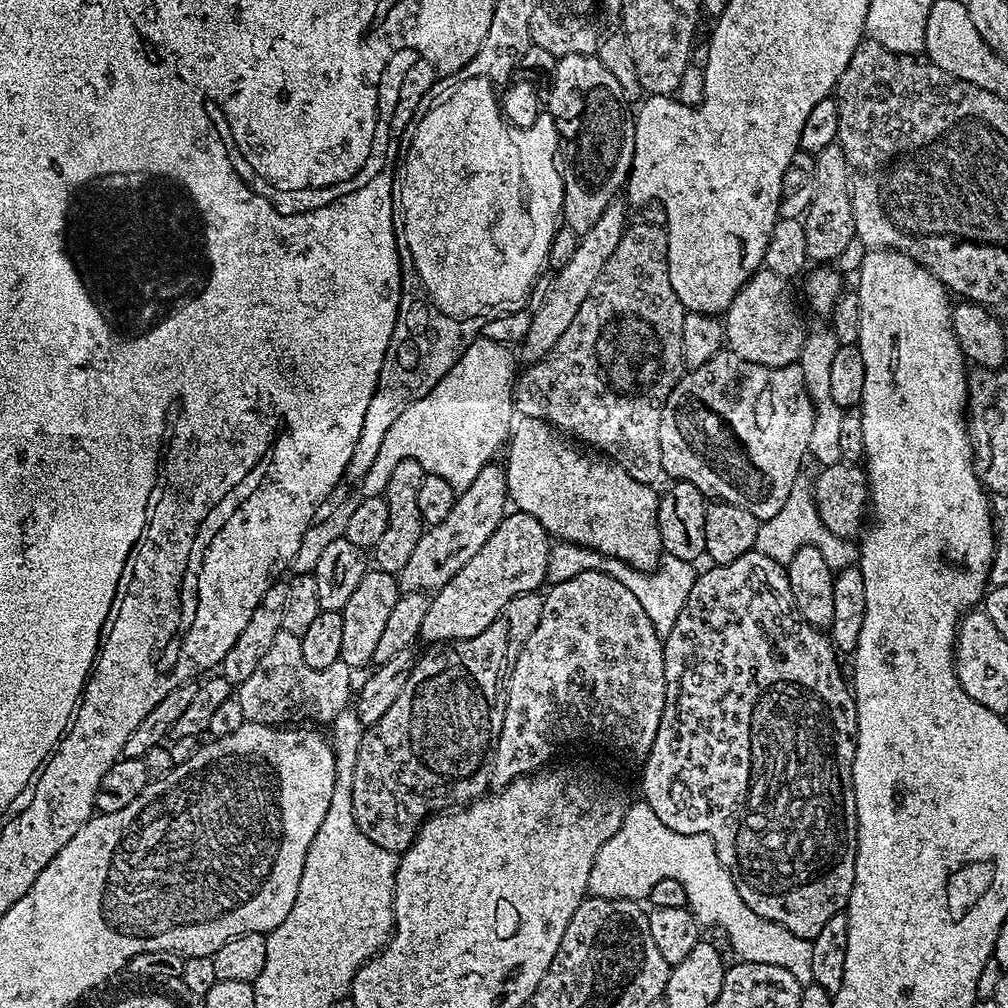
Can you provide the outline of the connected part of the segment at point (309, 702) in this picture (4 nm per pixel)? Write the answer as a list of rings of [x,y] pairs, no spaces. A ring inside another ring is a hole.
[[[281,631],[274,634],[270,650],[266,650],[262,662],[258,662],[254,674],[239,684],[234,699],[242,706],[245,721],[254,724],[328,726],[353,697],[352,676],[353,669],[339,659],[334,666],[326,666],[326,670],[306,666],[299,636]]]

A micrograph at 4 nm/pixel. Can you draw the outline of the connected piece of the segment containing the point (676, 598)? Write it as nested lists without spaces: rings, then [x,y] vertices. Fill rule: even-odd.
[[[559,541],[551,547],[549,553],[546,582],[549,585],[561,584],[584,572],[599,571],[605,573],[630,590],[634,598],[646,610],[647,617],[650,618],[656,632],[665,636],[674,628],[674,623],[677,622],[678,616],[693,589],[698,575],[697,569],[694,570],[694,568],[695,565],[689,560],[665,555],[658,567],[651,572],[642,572],[632,568],[628,563],[622,562],[621,559],[614,559],[613,556],[602,556],[600,552],[594,551],[592,548]]]

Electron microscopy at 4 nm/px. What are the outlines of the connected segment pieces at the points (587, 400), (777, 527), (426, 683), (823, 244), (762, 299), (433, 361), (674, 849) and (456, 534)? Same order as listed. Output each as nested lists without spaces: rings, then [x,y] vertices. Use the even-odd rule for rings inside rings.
[[[648,222],[631,223],[614,253],[602,266],[602,274],[598,274],[576,317],[562,338],[558,338],[558,346],[554,346],[543,360],[527,365],[513,385],[513,409],[520,416],[545,420],[561,433],[577,441],[585,440],[580,441],[585,445],[593,444],[588,446],[620,464],[630,478],[653,486],[664,476],[658,435],[662,410],[673,386],[686,371],[682,359],[682,325],[686,309],[670,283],[668,252],[665,227]]]
[[[798,482],[790,490],[790,498],[786,498],[782,510],[778,510],[778,514],[767,517],[761,523],[755,551],[766,554],[786,566],[790,562],[790,558],[794,558],[794,554],[798,554],[798,550],[802,550],[806,546],[819,548],[833,570],[855,565],[858,560],[857,545],[830,534],[826,530],[826,526],[822,526],[822,518],[818,518],[816,499],[812,497],[811,487],[807,483]]]
[[[539,591],[518,594],[518,598],[506,602],[498,618],[482,634],[429,647],[428,653],[413,663],[410,678],[406,678],[406,686],[402,686],[402,694],[398,694],[394,706],[378,718],[376,736],[365,727],[362,746],[358,746],[360,764],[354,762],[356,805],[353,808],[356,825],[370,842],[382,846],[382,850],[403,854],[427,817],[471,804],[489,791],[490,757],[504,721],[502,681],[510,668],[512,640],[519,641],[522,634],[538,626],[543,605],[544,597]]]
[[[838,142],[826,147],[815,157],[814,198],[802,221],[805,228],[806,250],[809,261],[828,264],[832,262],[832,252],[836,252],[840,257],[843,257],[850,244],[855,241],[856,227],[853,220],[851,180],[845,152]]]
[[[761,268],[743,284],[734,302],[724,313],[725,341],[744,361],[771,368],[797,363],[800,359],[806,328],[803,328],[792,298],[791,283],[776,272]]]
[[[400,250],[400,305],[398,318],[394,322],[394,334],[390,338],[390,346],[386,350],[386,358],[382,370],[378,374],[378,382],[374,394],[370,398],[370,406],[366,406],[366,418],[362,418],[362,434],[358,434],[358,446],[354,446],[354,454],[344,470],[344,475],[352,482],[358,482],[374,466],[374,458],[378,458],[378,450],[382,450],[382,438],[386,438],[386,430],[394,426],[398,414],[406,410],[418,398],[430,394],[434,386],[444,375],[456,365],[458,358],[484,331],[484,320],[474,318],[474,314],[436,314],[422,302],[416,294],[416,284],[410,256],[406,250]]]
[[[629,803],[622,826],[594,858],[588,891],[602,898],[640,902],[650,894],[654,882],[662,878],[674,878],[674,882],[682,882],[692,915],[701,925],[713,924],[721,928],[728,935],[741,961],[782,966],[782,970],[790,970],[790,974],[794,974],[802,986],[812,983],[812,941],[798,938],[798,934],[786,930],[778,922],[770,922],[754,914],[754,910],[742,902],[742,894],[738,894],[731,874],[722,866],[709,836],[678,834],[666,827],[648,804]]]
[[[493,462],[482,466],[482,470],[478,470],[478,478],[474,478],[474,482],[470,482],[470,486],[466,486],[457,495],[454,510],[450,510],[450,515],[442,522],[431,525],[422,534],[422,538],[418,538],[418,546],[414,546],[410,559],[398,574],[401,592],[435,594],[439,588],[446,586],[446,582],[450,582],[450,578],[454,578],[454,574],[458,574],[458,570],[462,570],[462,566],[466,566],[466,562],[470,562],[470,558],[474,558],[474,554],[478,554],[478,550],[482,550],[482,546],[486,546],[486,538],[490,538],[490,534],[494,534],[496,527],[504,520],[510,504],[508,473],[501,465],[499,468],[498,464]]]

